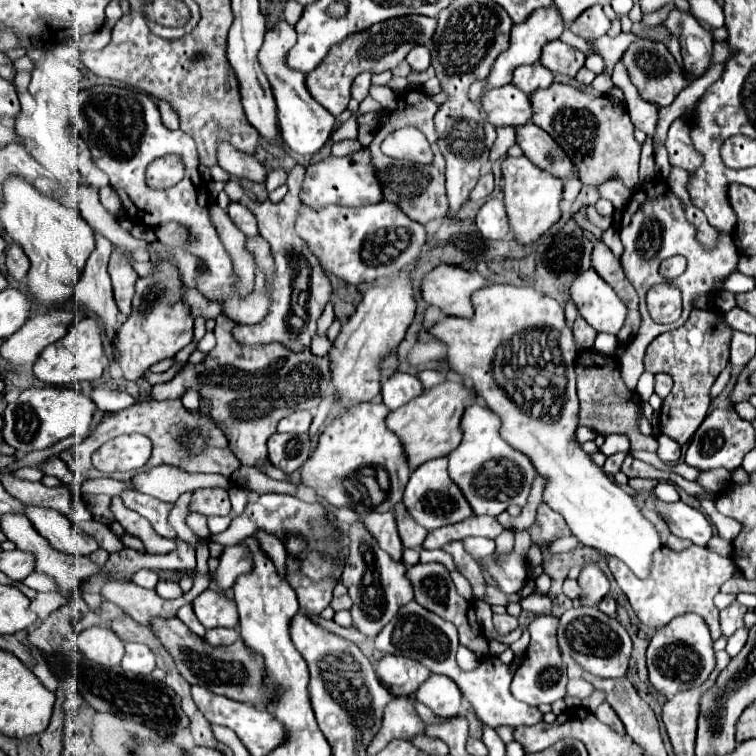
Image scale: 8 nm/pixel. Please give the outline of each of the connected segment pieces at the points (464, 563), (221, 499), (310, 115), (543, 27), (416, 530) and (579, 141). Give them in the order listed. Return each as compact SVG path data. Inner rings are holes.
M451 541L451 543L447 543L447 547L443 547L443 549L453 555L453 559L455 559L455 563L459 565L461 573L473 583L473 597L475 597L477 601L481 601L481 599L483 599L483 593L485 593L485 589L483 589L483 581L485 581L485 579L483 579L479 567L477 567L477 561L465 551L465 547L463 547L461 541Z
M209 487L209 489L197 489L193 493L191 511L199 511L203 515L229 515L231 503L229 493L221 487Z
M277 21L265 33L265 41L263 41L257 57L259 57L259 65L265 73L265 77L271 83L271 89L273 89L273 97L277 103L277 121L281 127L283 141L295 153L317 153L331 137L331 133L335 129L335 117L327 109L323 109L319 103L315 103L315 99L311 99L311 95L305 87L305 75L287 67L287 53L295 45L295 41L297 41L295 29L287 21Z
M555 5L535 9L535 13L531 13L523 23L513 25L509 49L503 51L503 55L499 55L499 59L495 61L495 67L491 69L491 75L487 77L487 83L489 85L487 85L485 91L489 91L491 87L501 87L501 85L511 83L511 75L513 75L515 67L537 63L539 61L539 55L541 55L541 47L545 43L549 43L549 41L559 39L559 35L563 33L563 29L565 29L565 21L563 21L563 17L561 17L561 13L559 13L559 9Z
M403 503L395 505L395 521L397 521L397 529L399 529L399 537L403 541L403 547L421 547L421 543L427 537L427 531L423 527L419 527L411 515L407 515L407 509L403 507Z
M553 83L547 89L531 93L531 107L531 123L545 129L563 147L563 151L571 155L583 183L599 185L619 175L625 187L633 193L641 189L637 175L641 147L633 139L631 119L623 107L613 107L605 95L597 97L565 83Z

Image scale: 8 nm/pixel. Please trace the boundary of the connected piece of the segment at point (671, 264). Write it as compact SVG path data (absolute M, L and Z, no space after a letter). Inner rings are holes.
M683 257L665 259L665 261L661 263L661 269L659 269L659 273L663 275L663 279L667 279L667 281L679 277L683 271L685 271L685 259L683 259Z

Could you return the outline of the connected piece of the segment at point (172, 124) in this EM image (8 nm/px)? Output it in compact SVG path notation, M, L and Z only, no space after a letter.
M157 101L157 107L159 107L159 111L161 111L161 121L163 121L163 125L167 127L167 129L179 129L179 115L177 115L177 111L171 107L171 103L167 103L167 101Z

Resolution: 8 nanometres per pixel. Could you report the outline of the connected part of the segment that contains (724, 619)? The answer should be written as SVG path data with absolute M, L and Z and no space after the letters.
M733 601L727 609L721 611L721 629L723 629L723 635L733 635L737 629L745 627L743 625L743 615L747 613L747 607Z

